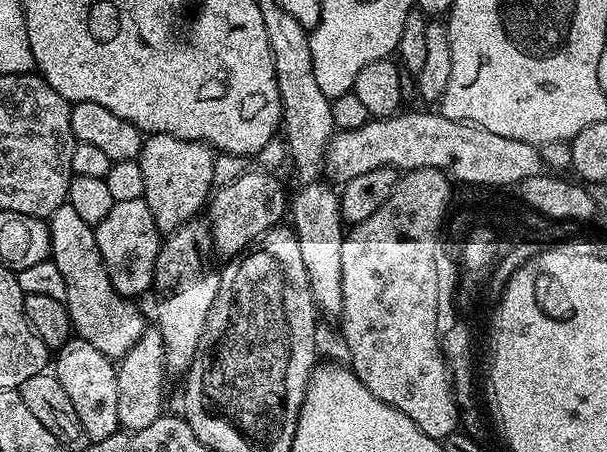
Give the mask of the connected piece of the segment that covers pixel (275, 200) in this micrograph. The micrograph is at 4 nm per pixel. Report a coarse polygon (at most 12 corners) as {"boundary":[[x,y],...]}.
{"boundary":[[258,168],[209,199],[211,244],[230,260],[280,225],[289,194]]}

